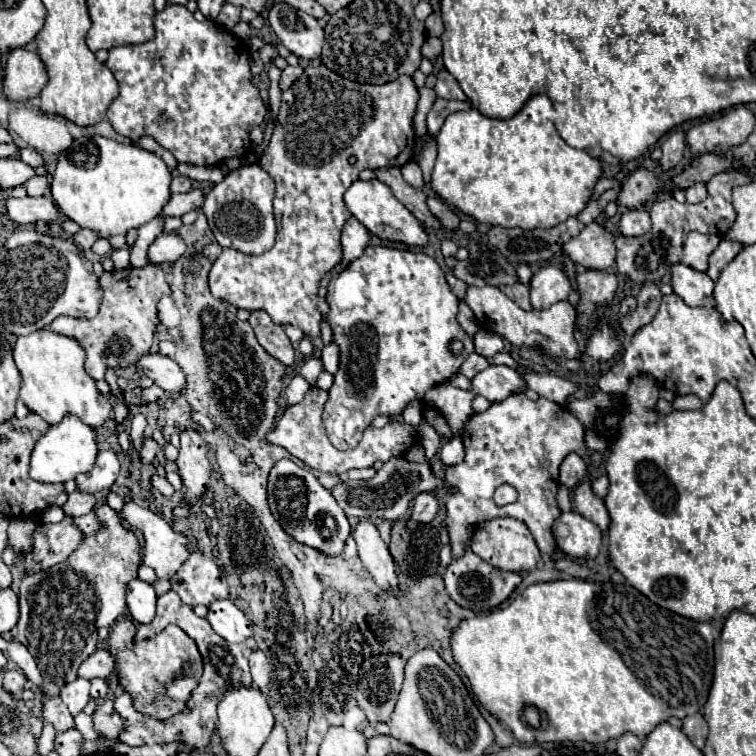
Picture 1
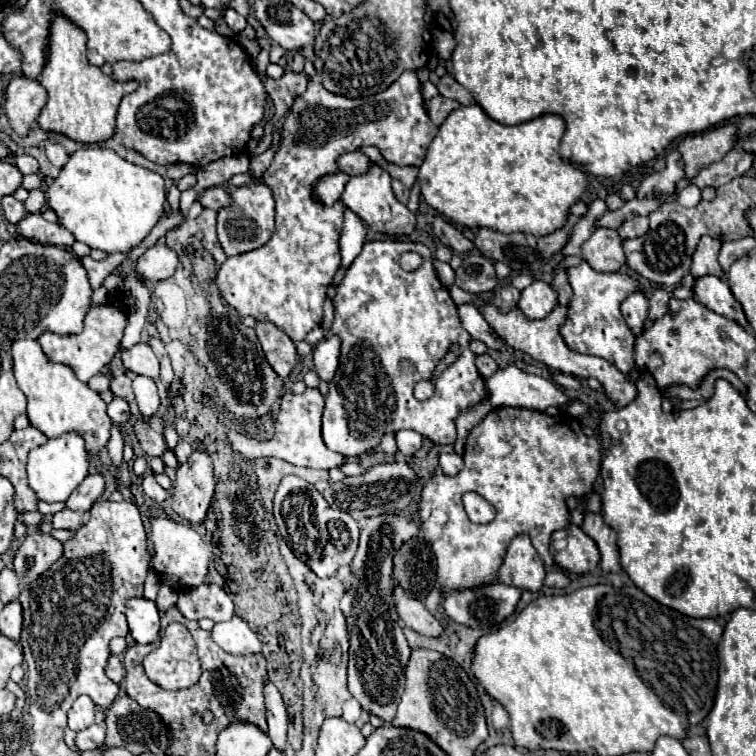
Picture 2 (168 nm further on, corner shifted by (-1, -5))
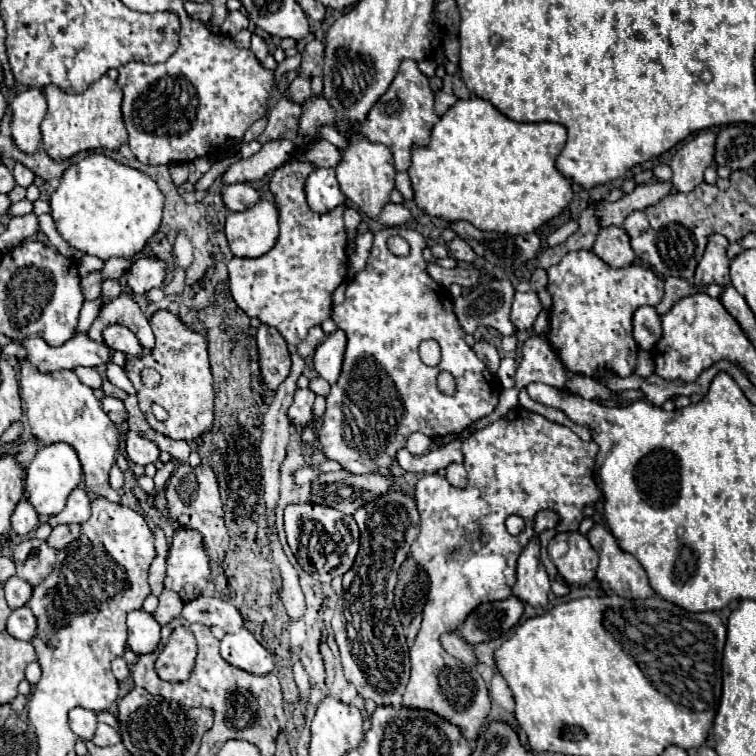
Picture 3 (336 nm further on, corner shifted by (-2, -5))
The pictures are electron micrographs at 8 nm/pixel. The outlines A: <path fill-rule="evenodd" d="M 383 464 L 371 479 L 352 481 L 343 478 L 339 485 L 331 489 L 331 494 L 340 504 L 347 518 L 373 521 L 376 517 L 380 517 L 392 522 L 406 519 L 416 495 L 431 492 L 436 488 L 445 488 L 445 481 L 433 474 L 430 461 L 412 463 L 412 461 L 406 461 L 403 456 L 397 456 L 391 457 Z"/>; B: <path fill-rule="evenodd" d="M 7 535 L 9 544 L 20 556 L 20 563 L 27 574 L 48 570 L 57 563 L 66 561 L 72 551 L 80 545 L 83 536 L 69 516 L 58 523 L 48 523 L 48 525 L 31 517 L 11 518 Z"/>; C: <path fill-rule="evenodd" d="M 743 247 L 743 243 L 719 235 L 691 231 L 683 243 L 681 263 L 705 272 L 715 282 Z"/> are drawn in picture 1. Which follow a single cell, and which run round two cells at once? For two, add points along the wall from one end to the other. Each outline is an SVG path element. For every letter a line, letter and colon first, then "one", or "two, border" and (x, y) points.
A: one
B: two, border (38, 521), (31, 531), (30, 547), (20, 557)
C: two, border (721, 238), (708, 257), (705, 272)

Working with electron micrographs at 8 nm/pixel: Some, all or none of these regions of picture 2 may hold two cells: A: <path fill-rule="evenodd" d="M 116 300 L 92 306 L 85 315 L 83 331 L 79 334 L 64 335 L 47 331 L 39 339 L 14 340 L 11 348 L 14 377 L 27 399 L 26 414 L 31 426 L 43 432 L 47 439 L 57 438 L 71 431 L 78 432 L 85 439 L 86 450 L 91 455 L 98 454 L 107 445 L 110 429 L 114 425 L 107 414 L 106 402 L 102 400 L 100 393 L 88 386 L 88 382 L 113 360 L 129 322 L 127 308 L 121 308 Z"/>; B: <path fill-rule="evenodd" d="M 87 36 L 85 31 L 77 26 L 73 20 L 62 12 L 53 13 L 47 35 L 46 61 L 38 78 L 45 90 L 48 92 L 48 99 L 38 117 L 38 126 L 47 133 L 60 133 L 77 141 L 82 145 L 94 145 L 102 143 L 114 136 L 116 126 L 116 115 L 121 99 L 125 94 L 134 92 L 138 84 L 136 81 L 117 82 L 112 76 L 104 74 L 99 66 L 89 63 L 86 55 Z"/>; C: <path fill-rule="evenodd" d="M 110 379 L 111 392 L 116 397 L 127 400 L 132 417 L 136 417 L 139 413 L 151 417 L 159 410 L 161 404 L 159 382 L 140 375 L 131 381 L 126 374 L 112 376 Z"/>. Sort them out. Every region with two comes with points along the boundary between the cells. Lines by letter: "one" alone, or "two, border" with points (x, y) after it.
A: two, border (38, 339), (38, 343), (48, 357), (54, 361), (66, 363), (82, 381), (87, 383)
B: one
C: two, border (132, 381), (132, 391), (140, 412)

